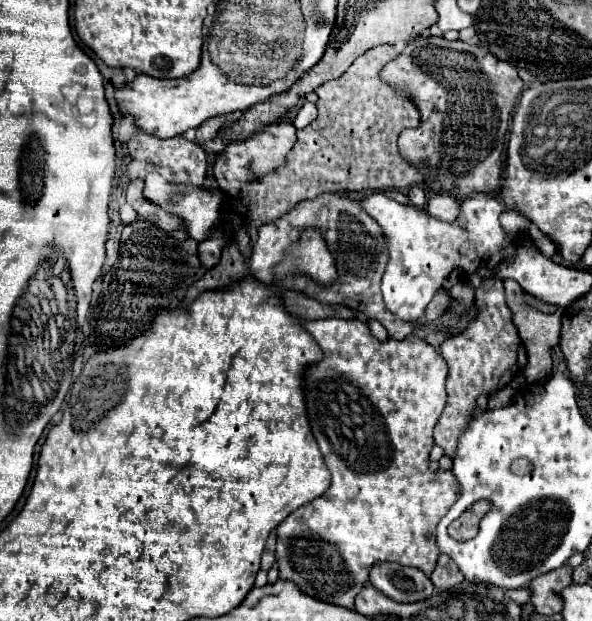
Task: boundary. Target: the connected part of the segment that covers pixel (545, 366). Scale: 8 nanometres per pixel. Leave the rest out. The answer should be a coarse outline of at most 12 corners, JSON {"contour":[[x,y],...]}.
{"contour":[[504,280],[514,324],[526,346],[526,380],[550,376],[550,348],[560,342],[562,308],[544,314]]}

